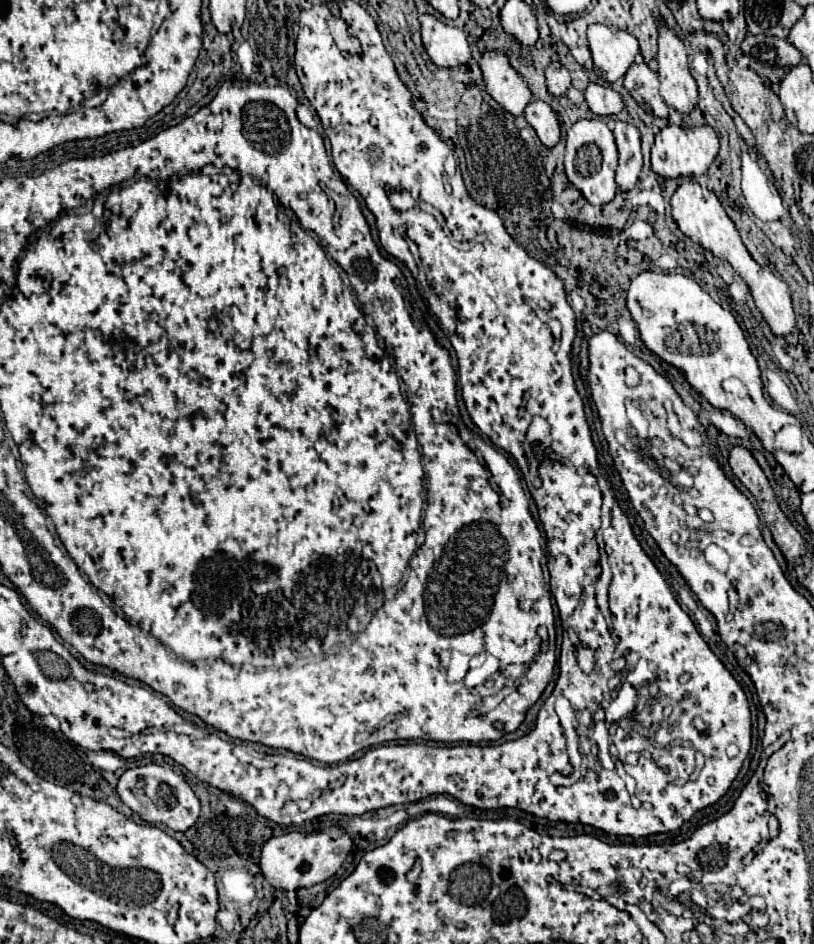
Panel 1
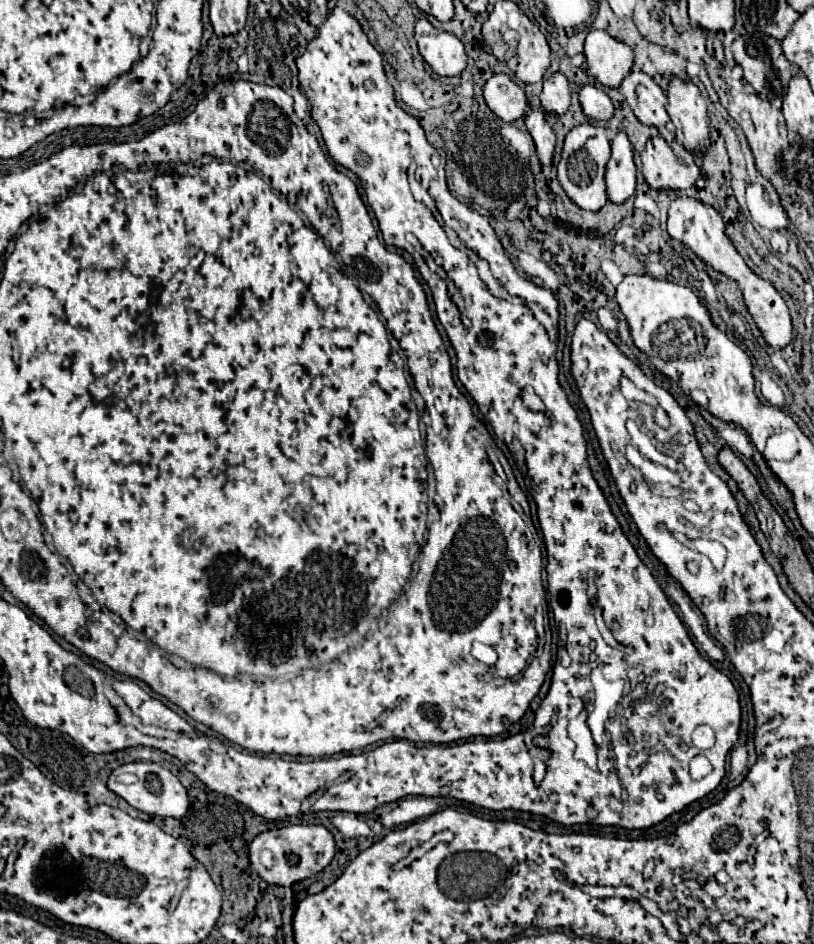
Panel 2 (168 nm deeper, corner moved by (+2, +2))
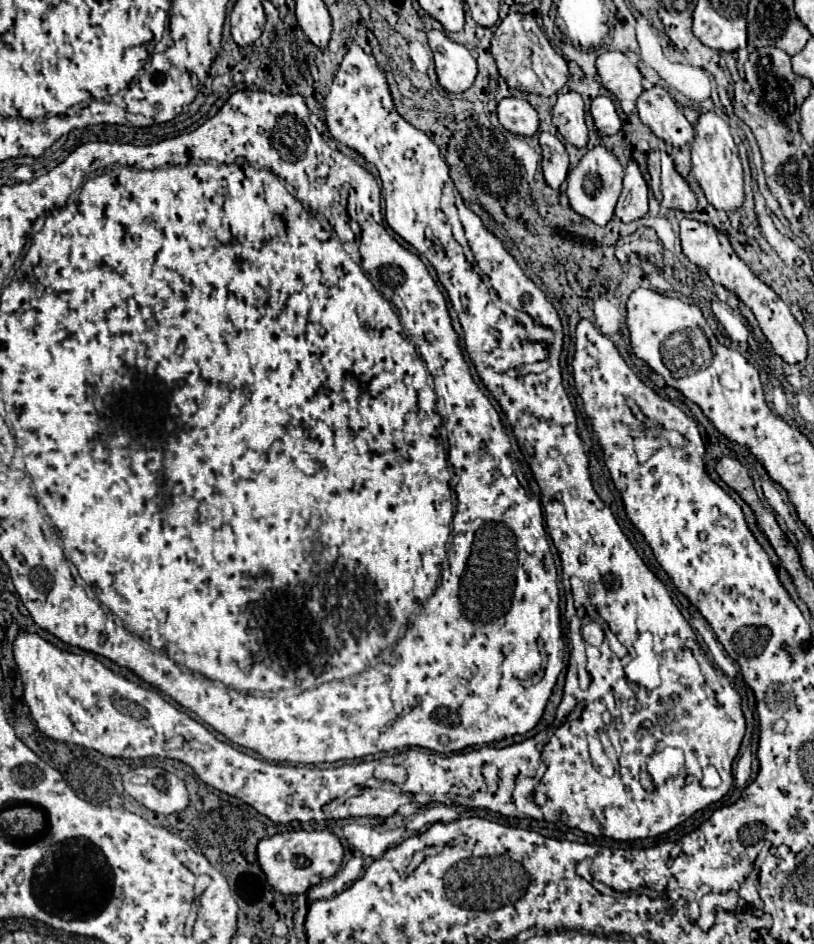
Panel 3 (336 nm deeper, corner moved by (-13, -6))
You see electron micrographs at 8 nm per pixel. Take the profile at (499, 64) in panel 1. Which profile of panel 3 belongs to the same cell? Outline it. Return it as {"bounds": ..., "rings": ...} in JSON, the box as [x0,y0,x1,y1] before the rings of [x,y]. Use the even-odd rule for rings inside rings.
{"bounds":[498,98,538,136],"rings":[[[504,98],[498,104],[498,120],[508,132],[518,136],[534,136],[538,132],[538,114],[526,100]]]}

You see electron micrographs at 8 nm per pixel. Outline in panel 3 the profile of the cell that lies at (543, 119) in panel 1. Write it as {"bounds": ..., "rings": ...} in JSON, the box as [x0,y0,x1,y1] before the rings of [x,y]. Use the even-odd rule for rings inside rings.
{"bounds":[540,132,568,188],"rings":[[[540,132],[540,148],[542,148],[542,172],[544,180],[550,188],[560,188],[568,174],[568,154],[564,144],[550,132]]]}

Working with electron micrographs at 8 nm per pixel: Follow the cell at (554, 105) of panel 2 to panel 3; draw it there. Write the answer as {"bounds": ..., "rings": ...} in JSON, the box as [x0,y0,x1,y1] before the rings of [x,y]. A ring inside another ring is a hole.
{"bounds":[552,92,588,148],"rings":[[[560,92],[552,108],[552,124],[576,148],[588,144],[588,128],[584,122],[584,102],[576,92]]]}

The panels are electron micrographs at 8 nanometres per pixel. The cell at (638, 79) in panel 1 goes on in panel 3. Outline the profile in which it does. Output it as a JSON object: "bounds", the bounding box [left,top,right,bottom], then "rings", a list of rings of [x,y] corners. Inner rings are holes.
{"bounds":[638,86,694,148],"rings":[[[662,86],[644,90],[638,98],[640,120],[666,144],[674,148],[692,144],[694,128]]]}

